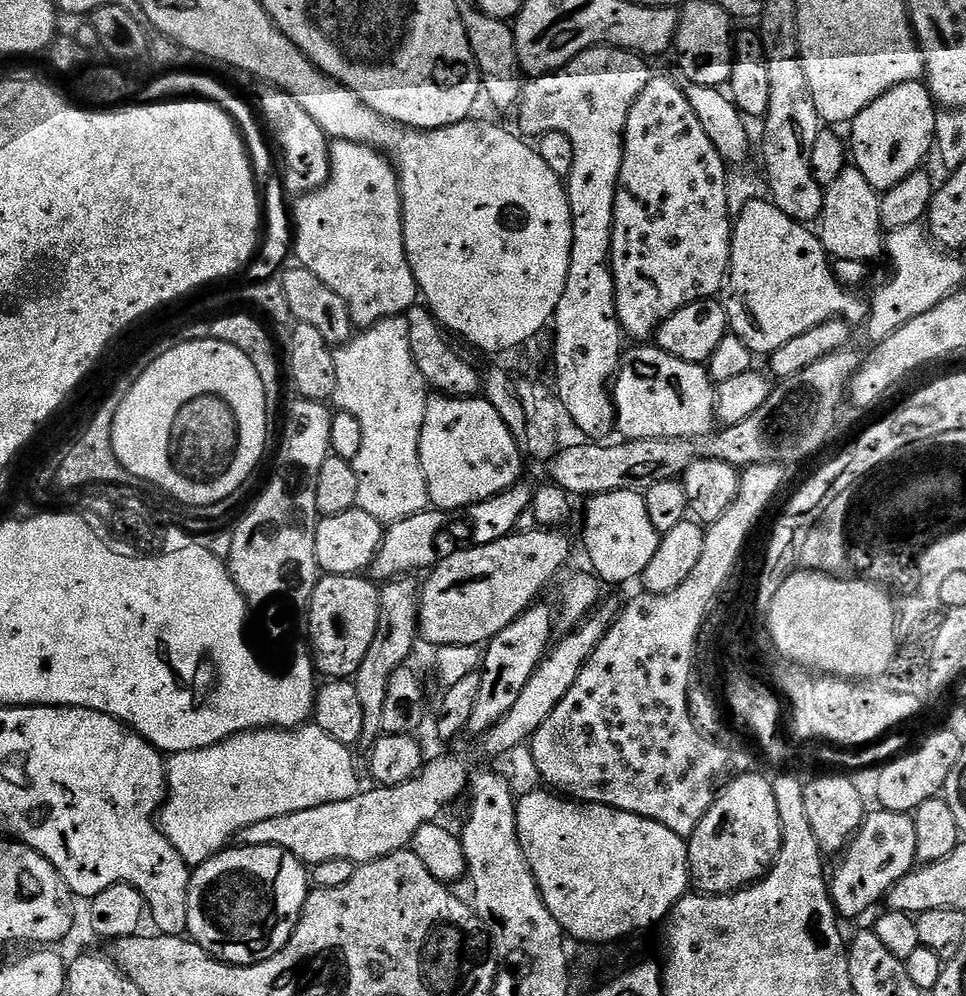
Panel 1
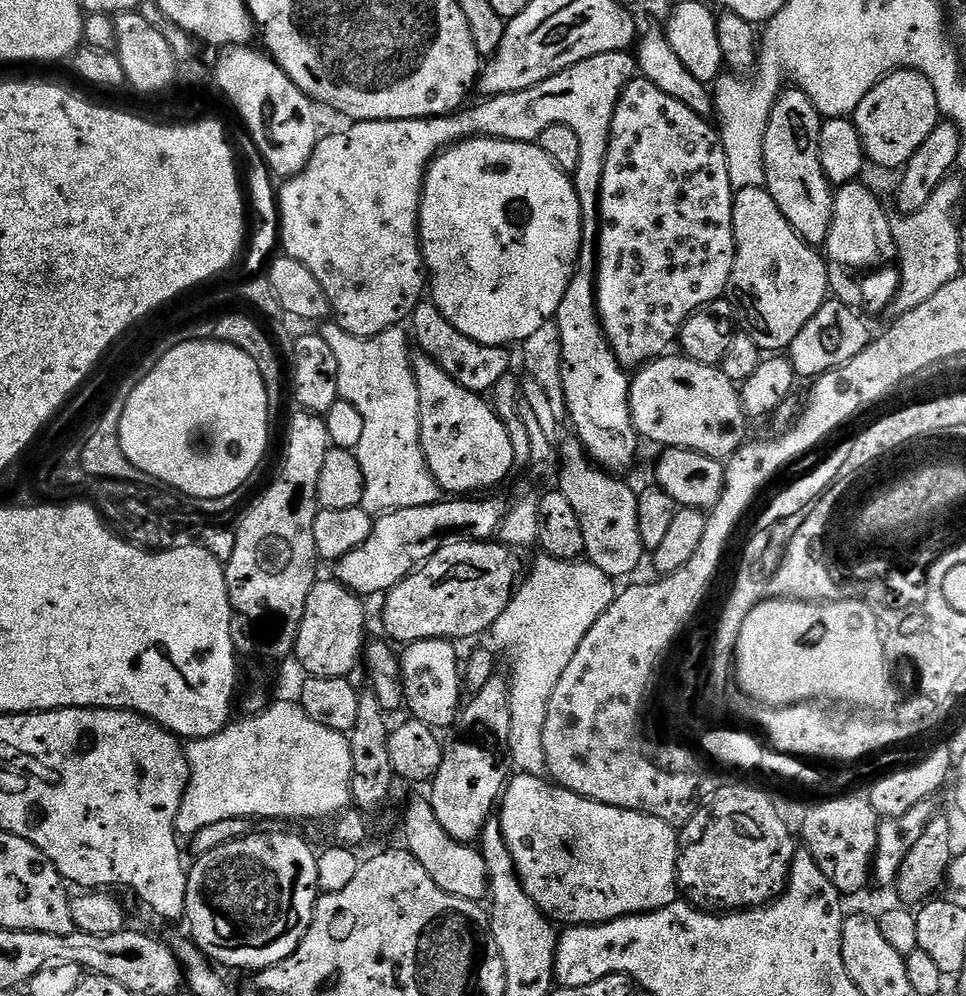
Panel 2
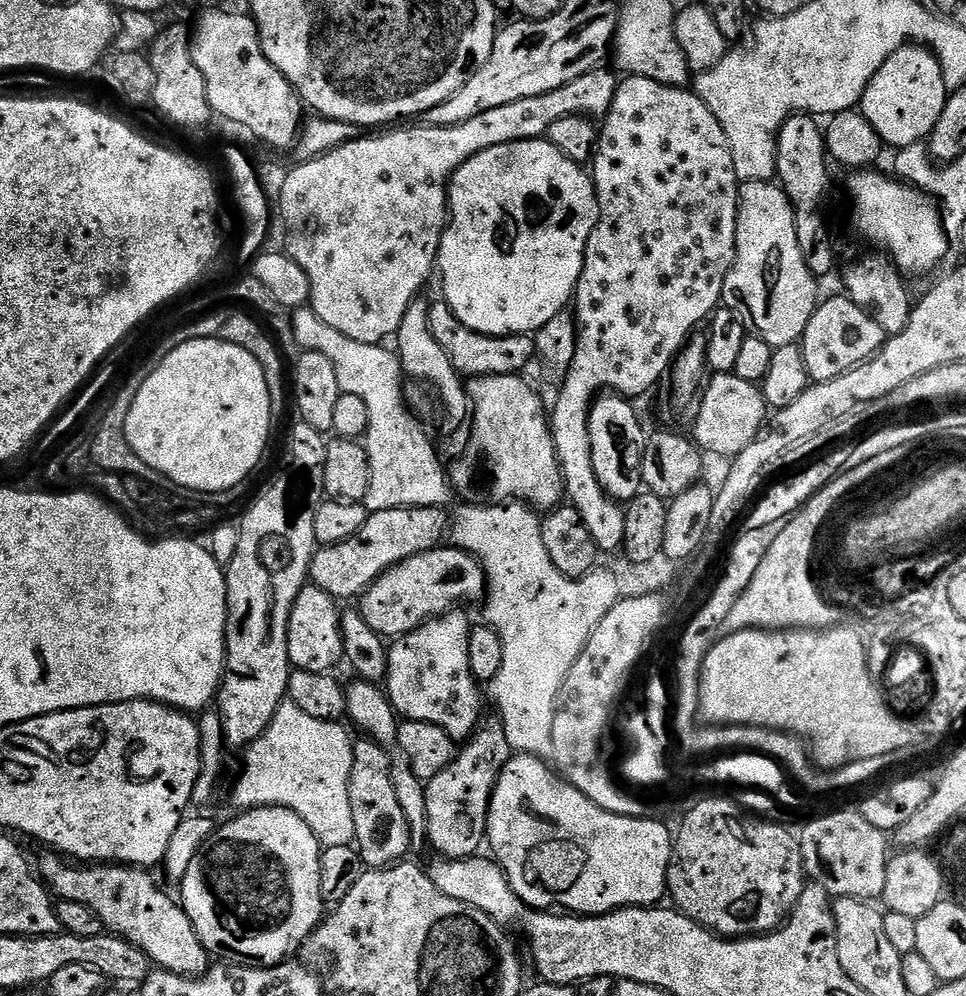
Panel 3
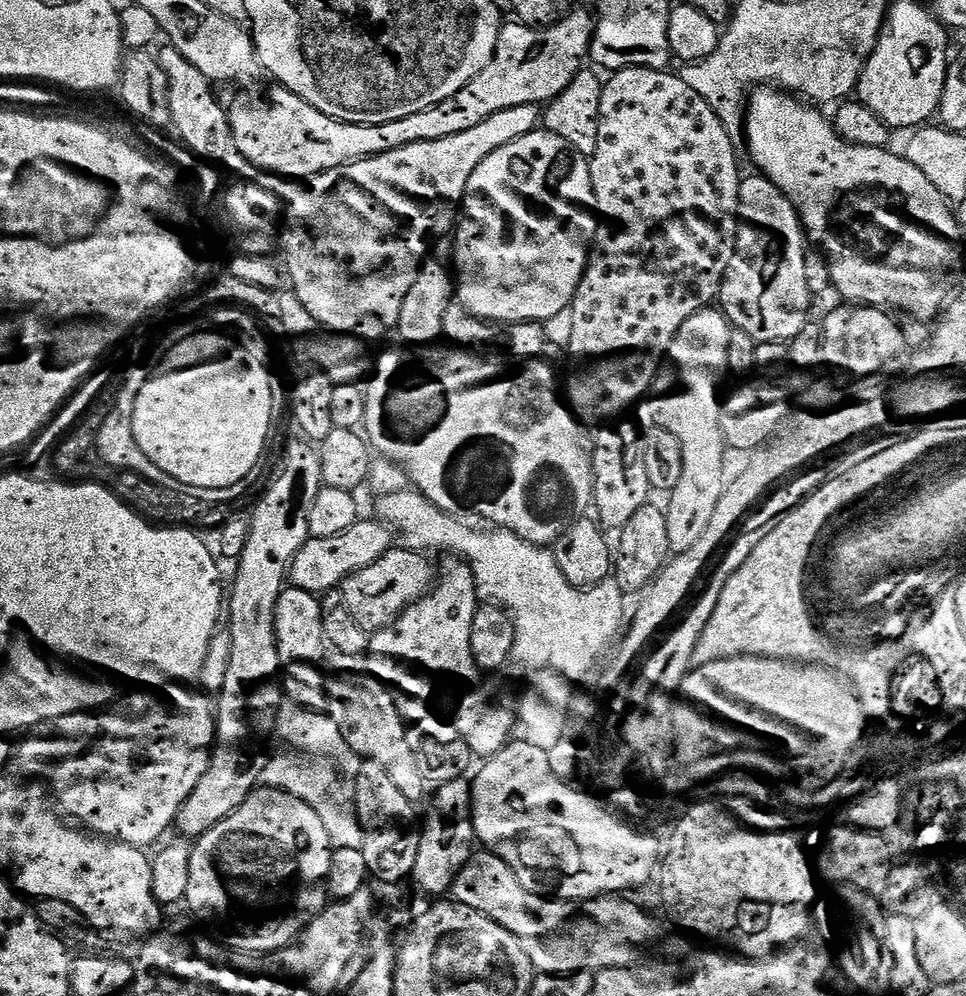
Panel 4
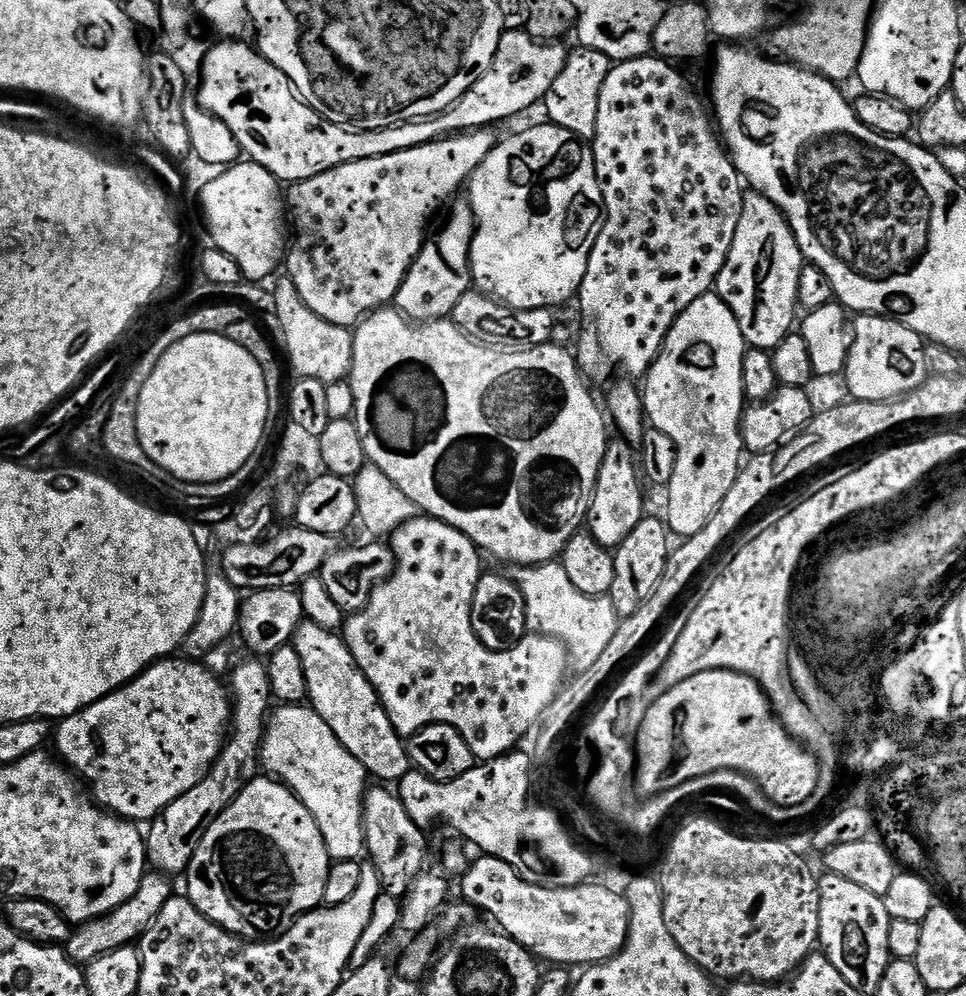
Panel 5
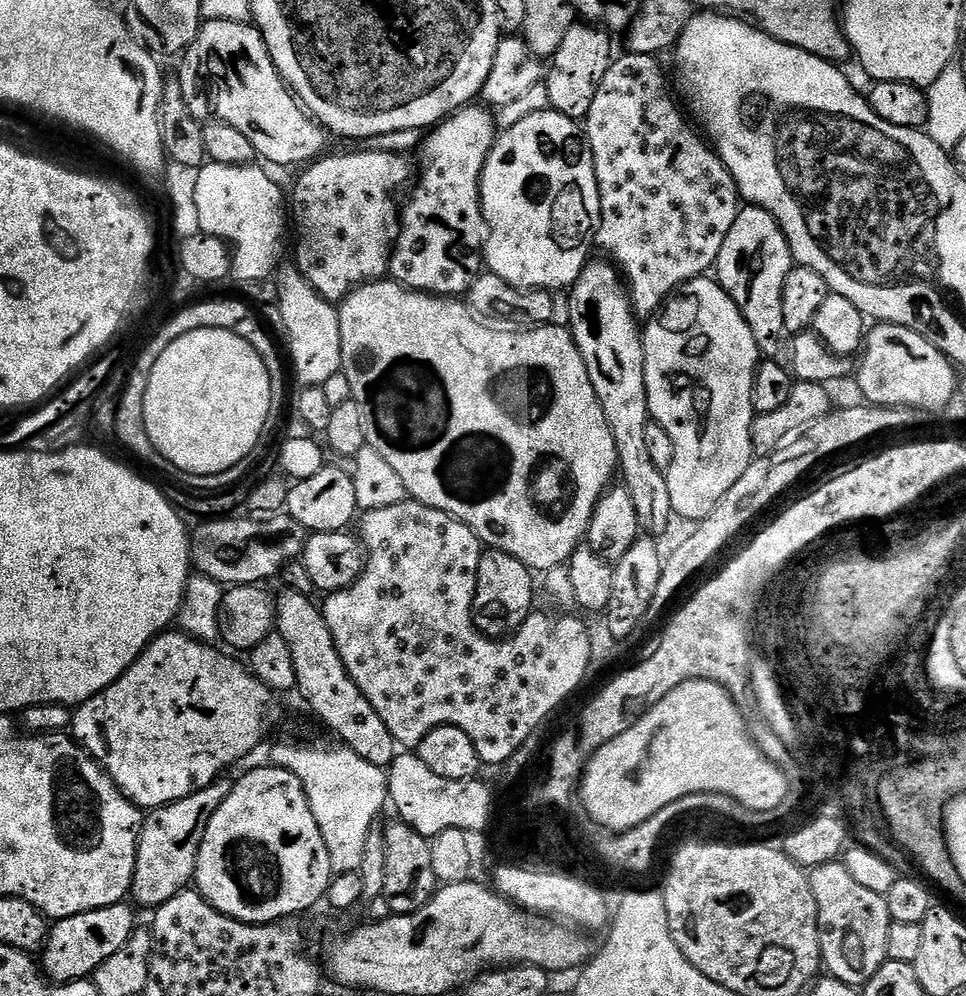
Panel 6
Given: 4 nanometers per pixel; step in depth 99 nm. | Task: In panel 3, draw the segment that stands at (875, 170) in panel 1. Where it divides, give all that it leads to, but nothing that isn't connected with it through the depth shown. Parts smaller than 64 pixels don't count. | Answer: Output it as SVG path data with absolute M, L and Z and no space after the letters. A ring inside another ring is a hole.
M907 43L899 48L870 78L859 102L858 111L864 115L866 122L874 126L878 138L892 150L899 150L911 144L927 141L934 130L934 122L942 118L950 89L946 86L942 66L931 48L923 44Z

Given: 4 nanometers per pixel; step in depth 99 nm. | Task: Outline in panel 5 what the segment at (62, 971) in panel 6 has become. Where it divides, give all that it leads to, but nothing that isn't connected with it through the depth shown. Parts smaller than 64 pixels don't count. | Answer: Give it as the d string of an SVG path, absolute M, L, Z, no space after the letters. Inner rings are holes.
M155 870L149 871L142 878L134 898L130 898L122 906L118 906L113 912L107 912L99 920L88 920L79 925L68 937L66 951L75 964L87 966L100 956L110 954L110 950L127 948L135 945L144 932L158 918L158 910L166 906L166 902L174 895L174 888L167 875Z

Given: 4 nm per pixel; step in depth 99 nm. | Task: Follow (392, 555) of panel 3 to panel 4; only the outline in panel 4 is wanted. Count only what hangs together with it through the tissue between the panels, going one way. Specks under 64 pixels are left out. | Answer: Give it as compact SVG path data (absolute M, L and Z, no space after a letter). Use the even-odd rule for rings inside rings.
M357 519L350 530L342 530L342 534L330 538L311 537L296 552L292 567L288 570L291 587L301 588L307 592L323 594L339 589L341 583L350 572L356 572L366 564L373 564L380 556L394 547L394 533L391 528L380 523L379 519Z

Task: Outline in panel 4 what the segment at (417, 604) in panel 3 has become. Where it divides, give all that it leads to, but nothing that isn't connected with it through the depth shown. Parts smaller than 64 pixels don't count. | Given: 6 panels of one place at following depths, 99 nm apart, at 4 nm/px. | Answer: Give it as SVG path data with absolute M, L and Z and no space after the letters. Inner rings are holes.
M399 546L392 547L373 564L366 564L356 572L350 572L338 589L342 606L354 614L356 621L369 634L381 627L387 627L396 617L420 599L434 584L434 568L427 555L411 552Z

